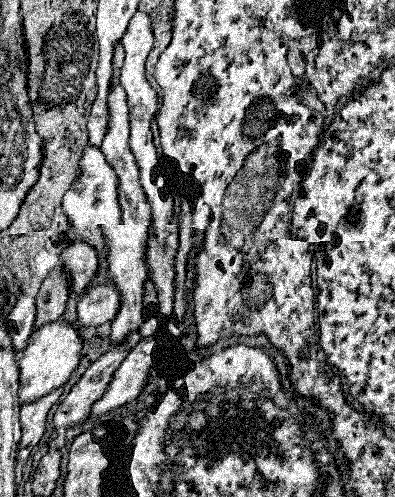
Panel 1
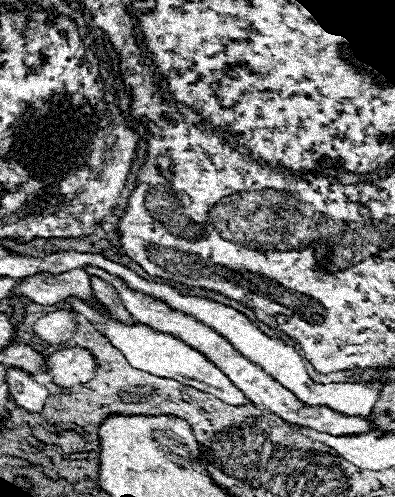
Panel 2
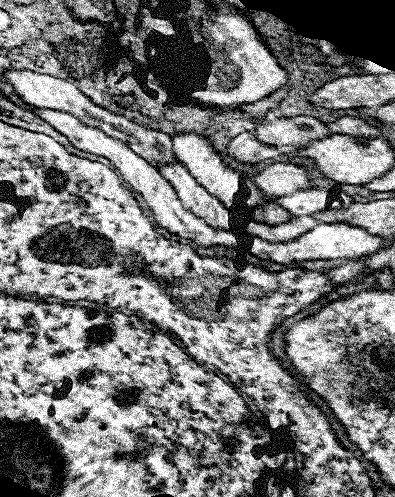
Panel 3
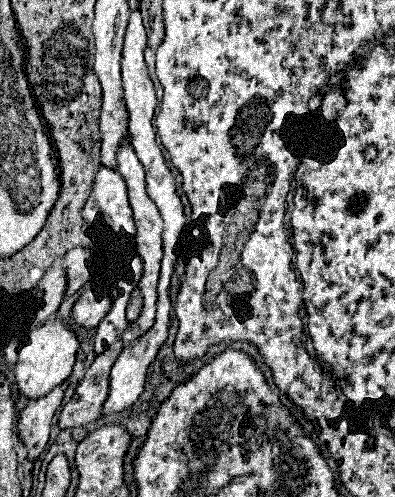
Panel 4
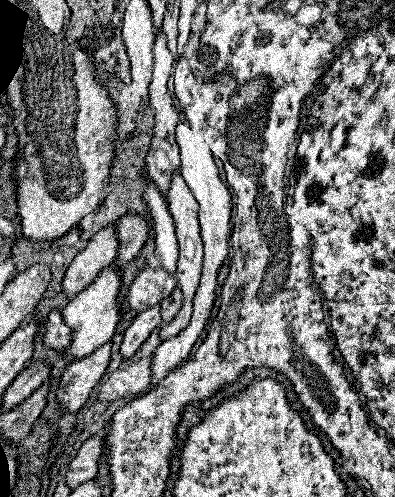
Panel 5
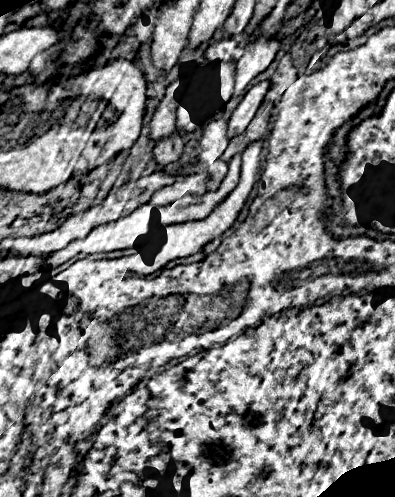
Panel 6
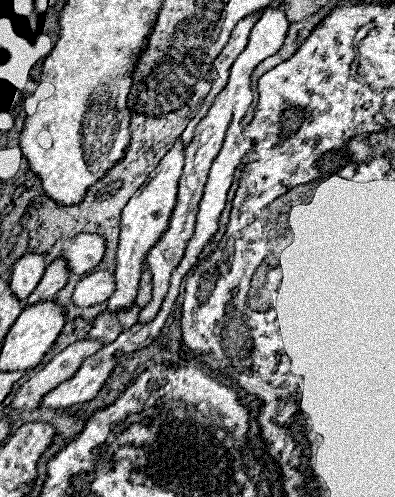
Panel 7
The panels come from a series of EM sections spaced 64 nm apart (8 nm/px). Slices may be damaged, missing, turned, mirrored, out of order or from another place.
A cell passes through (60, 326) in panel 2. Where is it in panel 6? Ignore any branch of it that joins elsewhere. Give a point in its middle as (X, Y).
(213, 144)

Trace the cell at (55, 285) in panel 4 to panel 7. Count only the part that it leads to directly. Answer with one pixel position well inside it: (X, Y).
(56, 276)

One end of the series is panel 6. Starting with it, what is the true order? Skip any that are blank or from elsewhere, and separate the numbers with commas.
6, 5, 3, 4, 1, 7, 2

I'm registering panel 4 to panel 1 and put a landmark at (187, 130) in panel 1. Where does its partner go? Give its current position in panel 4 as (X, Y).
(189, 133)

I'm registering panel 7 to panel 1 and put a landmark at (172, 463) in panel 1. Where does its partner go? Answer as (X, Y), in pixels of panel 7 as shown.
(104, 480)

